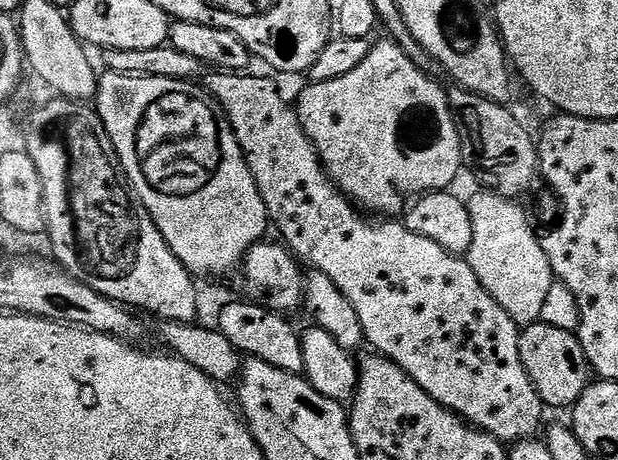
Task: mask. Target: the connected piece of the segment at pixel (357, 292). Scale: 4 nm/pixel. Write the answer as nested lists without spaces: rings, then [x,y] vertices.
[[[208,73],[206,75],[206,78],[208,77],[208,91],[206,90],[206,93],[218,102],[219,107],[227,114],[229,124],[241,144],[243,154],[247,157],[249,172],[253,172],[253,180],[257,180],[261,200],[265,200],[270,225],[274,229],[275,226],[279,229],[280,236],[278,235],[278,237],[282,239],[287,249],[299,259],[300,263],[306,264],[310,269],[325,272],[325,276],[329,276],[329,280],[333,280],[333,284],[337,284],[337,288],[341,292],[345,292],[345,300],[349,300],[349,304],[353,304],[353,312],[357,312],[357,320],[363,329],[366,345],[368,347],[371,345],[375,349],[372,351],[376,355],[388,358],[390,362],[400,366],[425,393],[433,396],[433,400],[437,400],[437,404],[441,404],[446,410],[455,411],[464,422],[483,430],[486,434],[493,435],[496,440],[504,444],[514,444],[523,438],[536,437],[544,425],[545,407],[535,390],[535,386],[525,372],[525,364],[521,364],[521,352],[519,351],[521,328],[511,319],[509,312],[505,312],[505,308],[501,308],[501,304],[497,304],[497,300],[493,300],[493,296],[489,296],[489,292],[485,292],[481,280],[477,280],[477,276],[470,264],[467,263],[466,257],[450,254],[448,250],[441,248],[441,244],[433,244],[433,240],[425,240],[425,236],[417,236],[417,232],[409,232],[409,228],[402,221],[392,220],[387,216],[372,216],[370,213],[356,208],[351,199],[341,193],[336,188],[335,183],[328,178],[327,172],[323,168],[323,161],[319,159],[319,154],[315,151],[315,145],[311,143],[309,136],[301,128],[296,107],[292,103],[290,106],[283,99],[283,94],[279,91],[277,83],[270,82],[267,78],[258,78],[257,75],[251,73]]]

